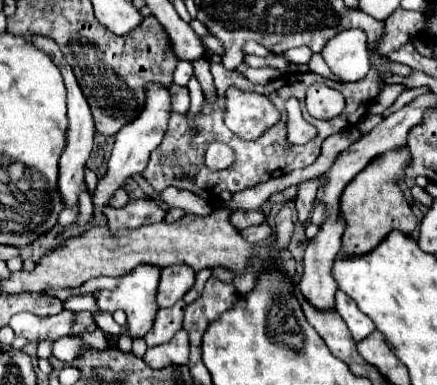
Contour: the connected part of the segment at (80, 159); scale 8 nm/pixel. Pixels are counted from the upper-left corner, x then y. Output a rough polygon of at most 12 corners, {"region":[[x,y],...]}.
{"region":[[34,37],[68,89],[68,131],[60,155],[58,191],[72,207],[82,191],[94,121],[72,67],[56,41]]}

